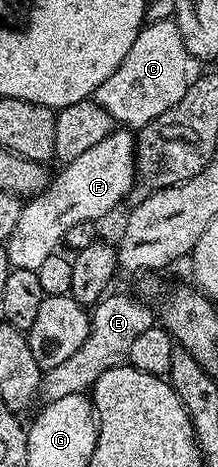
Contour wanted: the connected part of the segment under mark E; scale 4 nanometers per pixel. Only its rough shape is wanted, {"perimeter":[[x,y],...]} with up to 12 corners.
{"perimeter":[[131,294],[93,305],[88,340],[42,375],[46,402],[86,394],[156,322]]}

